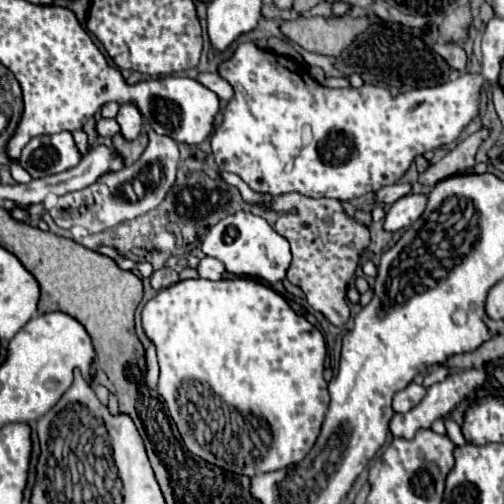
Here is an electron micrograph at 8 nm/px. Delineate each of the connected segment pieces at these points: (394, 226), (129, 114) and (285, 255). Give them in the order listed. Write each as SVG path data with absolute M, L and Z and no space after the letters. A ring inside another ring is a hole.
M408 194L406 198L400 198L386 212L384 230L398 232L410 228L422 216L424 208L426 208L426 196L422 194Z
M122 104L116 120L126 138L136 138L142 132L142 114L134 104Z
M236 212L212 226L208 236L202 240L202 252L218 258L230 274L250 276L268 284L284 280L292 260L286 238L282 238L264 218L254 216L252 212Z

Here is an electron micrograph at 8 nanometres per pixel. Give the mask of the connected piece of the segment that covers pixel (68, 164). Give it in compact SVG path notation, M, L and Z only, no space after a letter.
M70 132L32 138L20 156L20 164L32 178L44 178L74 168L82 160Z

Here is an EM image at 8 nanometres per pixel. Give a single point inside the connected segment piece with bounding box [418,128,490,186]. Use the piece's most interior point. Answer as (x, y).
(462, 157)

